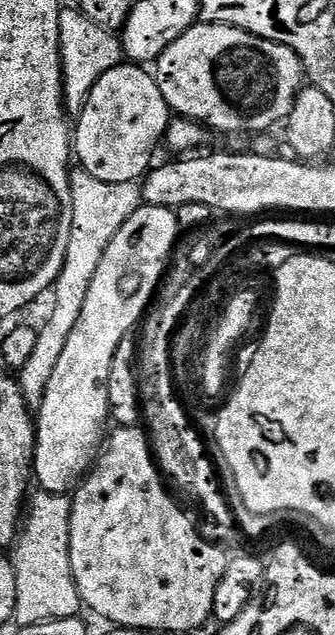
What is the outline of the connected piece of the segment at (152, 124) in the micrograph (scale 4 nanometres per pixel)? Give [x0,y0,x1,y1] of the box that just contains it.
[75,65,171,183]

